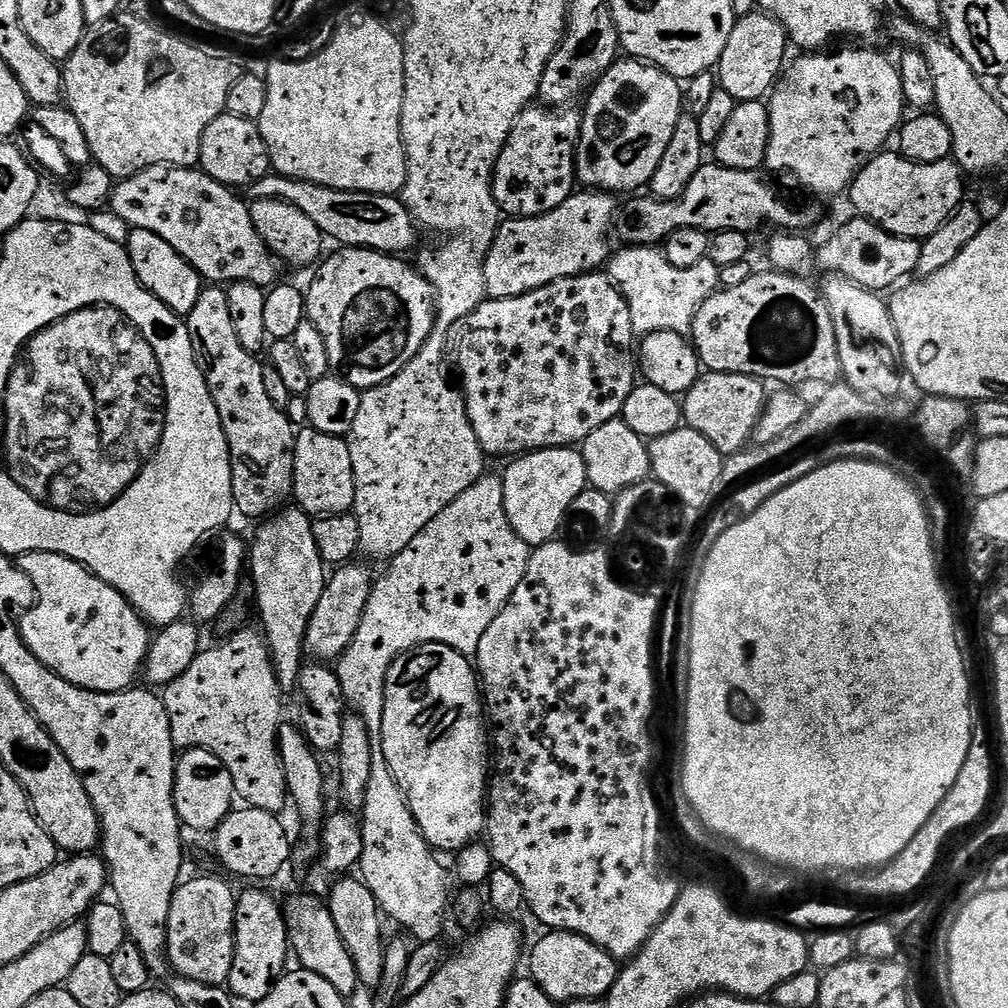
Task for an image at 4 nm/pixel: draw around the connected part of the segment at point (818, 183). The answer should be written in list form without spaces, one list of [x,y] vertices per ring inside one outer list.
[[[872,48],[828,51],[832,50],[812,50],[800,54],[793,64],[791,61],[767,101],[770,142],[762,165],[763,171],[773,172],[816,196],[847,193],[860,169],[887,145],[884,143],[891,136],[893,139],[897,135],[906,116],[902,78],[894,60]]]

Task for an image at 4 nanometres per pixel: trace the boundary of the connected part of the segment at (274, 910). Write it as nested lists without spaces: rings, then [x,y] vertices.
[[[248,886],[244,893],[241,891],[236,897],[236,949],[227,987],[233,997],[241,1001],[265,1000],[289,967],[290,929],[285,913],[282,908],[280,912],[279,902],[260,888],[263,887]]]

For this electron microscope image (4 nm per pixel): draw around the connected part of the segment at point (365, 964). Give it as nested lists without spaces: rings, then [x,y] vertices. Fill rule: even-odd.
[[[346,876],[339,879],[328,894],[328,905],[338,934],[342,936],[347,952],[354,962],[357,981],[368,990],[374,990],[382,978],[384,966],[385,939],[382,938],[382,913],[377,906],[377,900],[370,892],[367,883]]]

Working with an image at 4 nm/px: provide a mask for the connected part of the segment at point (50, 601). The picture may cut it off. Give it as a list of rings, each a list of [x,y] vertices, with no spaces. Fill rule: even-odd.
[[[27,552],[19,557],[18,563],[24,573],[32,580],[32,584],[36,588],[36,602],[19,617],[20,633],[26,642],[28,649],[37,656],[39,660],[46,665],[52,672],[56,672],[66,682],[70,682],[79,688],[85,688],[91,692],[127,692],[129,688],[137,683],[136,675],[139,677],[144,671],[144,661],[148,658],[148,645],[150,643],[149,625],[143,616],[132,607],[132,603],[121,594],[118,590],[114,590],[114,586],[110,586],[106,582],[102,582],[102,578],[98,578],[88,568],[83,568],[78,562],[74,562],[65,556],[58,554],[50,554],[49,552]]]

